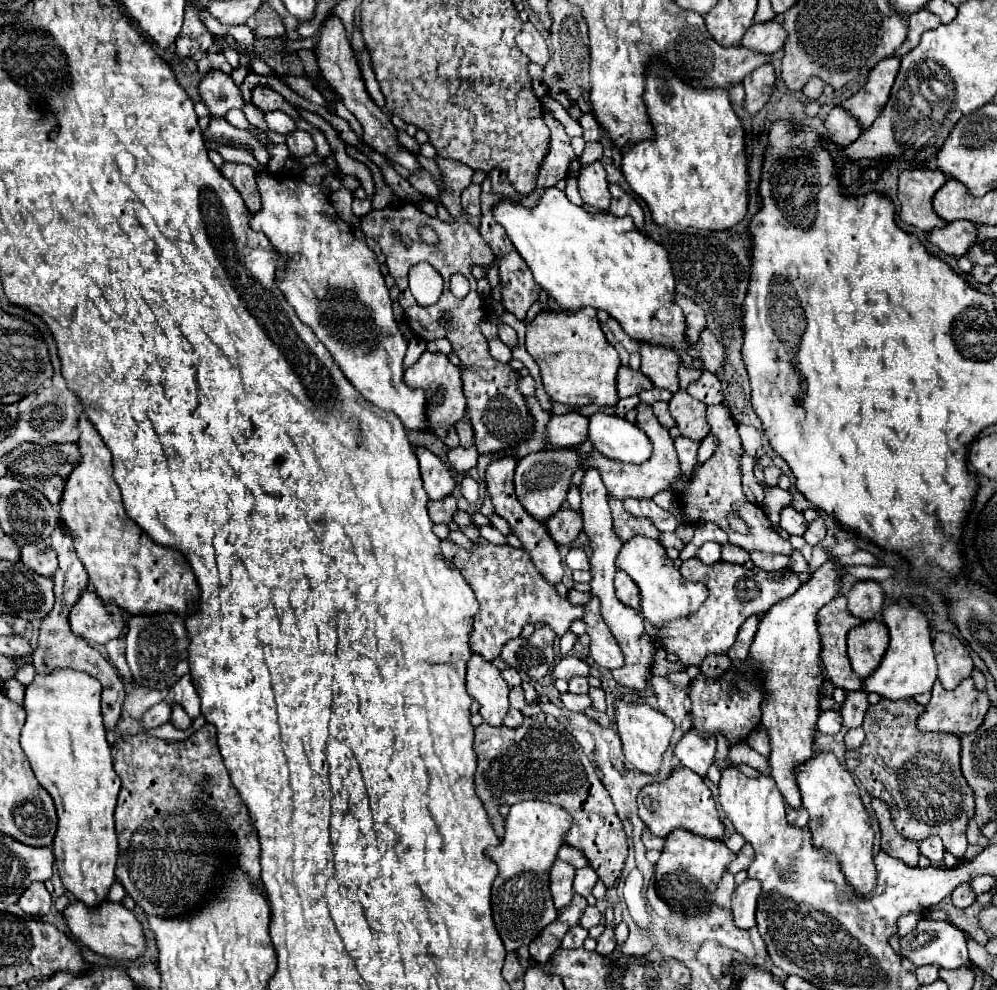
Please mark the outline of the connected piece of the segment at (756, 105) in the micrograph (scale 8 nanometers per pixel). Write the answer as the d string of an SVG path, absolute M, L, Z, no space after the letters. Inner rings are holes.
M763 64L759 68L755 68L745 80L743 80L743 86L745 86L745 110L749 114L757 114L765 104L767 100L771 98L773 90L775 90L775 70L771 64Z

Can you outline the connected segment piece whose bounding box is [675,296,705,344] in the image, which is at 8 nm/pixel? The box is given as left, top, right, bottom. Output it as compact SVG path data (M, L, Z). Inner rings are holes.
M675 296L675 304L683 310L685 314L685 324L687 324L687 330L685 330L685 340L687 344L695 344L697 342L697 336L701 334L701 330L705 328L705 314L701 312L701 308L697 308L697 304L693 304L693 300L689 298L679 298Z

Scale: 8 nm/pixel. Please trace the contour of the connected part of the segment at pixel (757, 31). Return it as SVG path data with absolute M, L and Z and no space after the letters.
M777 20L765 24L753 24L741 40L743 48L753 50L757 54L773 54L779 48L783 48L783 44L785 44L785 30Z

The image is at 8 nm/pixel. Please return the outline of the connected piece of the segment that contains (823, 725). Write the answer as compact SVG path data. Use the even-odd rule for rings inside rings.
M825 710L819 714L817 730L823 734L837 734L841 730L841 712L837 710Z

